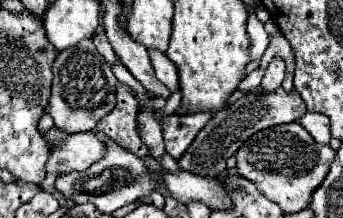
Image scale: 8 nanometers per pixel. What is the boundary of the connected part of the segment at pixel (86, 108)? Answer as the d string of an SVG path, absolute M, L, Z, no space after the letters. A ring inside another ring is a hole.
M90 39L80 41L74 49L60 51L54 61L52 97L46 113L54 119L54 127L64 133L92 131L116 105L116 77L104 57L94 49Z

